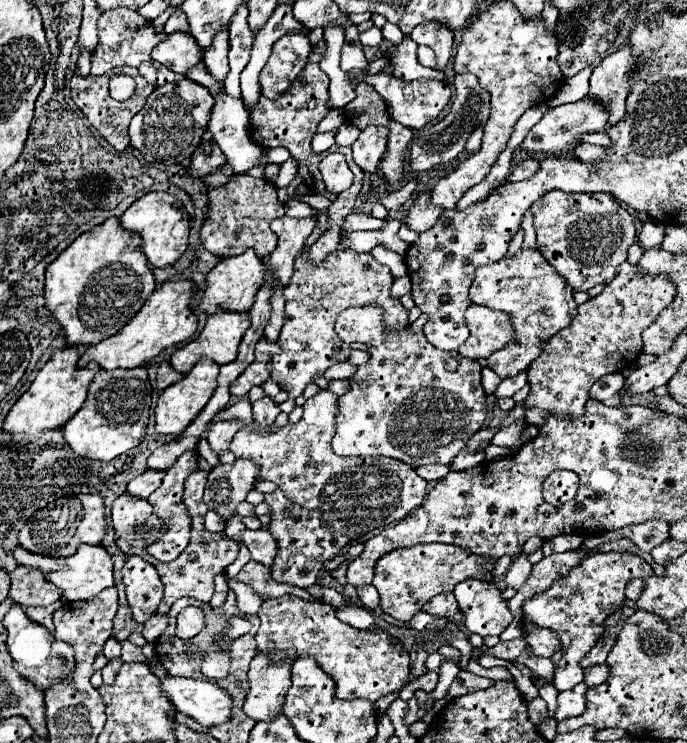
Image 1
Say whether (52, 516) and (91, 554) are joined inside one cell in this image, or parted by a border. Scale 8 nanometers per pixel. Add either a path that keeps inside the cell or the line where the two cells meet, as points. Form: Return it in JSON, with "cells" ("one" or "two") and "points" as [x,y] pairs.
{"cells":"two","points":[[19,546],[26,549],[26,551],[38,555],[66,558],[74,555],[80,548],[80,545],[102,544]]}

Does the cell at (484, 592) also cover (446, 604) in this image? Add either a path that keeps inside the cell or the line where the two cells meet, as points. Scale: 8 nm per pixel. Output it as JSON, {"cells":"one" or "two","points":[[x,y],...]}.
{"cells":"two","points":[[452,592],[455,595],[455,599],[457,600],[457,606],[461,610],[463,620]]}

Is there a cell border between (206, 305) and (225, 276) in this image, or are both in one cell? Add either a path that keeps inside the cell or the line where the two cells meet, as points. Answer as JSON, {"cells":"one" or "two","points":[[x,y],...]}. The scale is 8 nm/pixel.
{"cells":"one","points":[[213,291]]}

